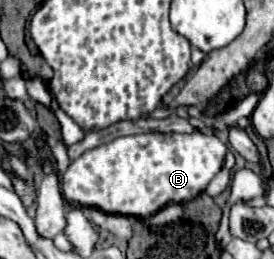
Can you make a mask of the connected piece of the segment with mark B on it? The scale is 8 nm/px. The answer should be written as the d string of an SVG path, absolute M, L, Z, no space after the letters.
M130 134L100 144L76 160L60 176L62 194L68 202L98 208L108 214L148 218L166 204L190 202L200 196L222 168L228 147L214 134Z

